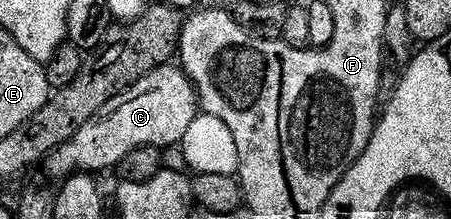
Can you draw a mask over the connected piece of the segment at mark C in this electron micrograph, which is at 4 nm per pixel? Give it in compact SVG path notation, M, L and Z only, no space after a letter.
M164 65L150 71L130 89L113 97L68 143L62 143L45 160L45 168L51 175L63 181L76 173L98 173L106 167L118 168L129 153L138 147L168 149L182 144L189 125L200 114L199 97L191 78L175 65Z

